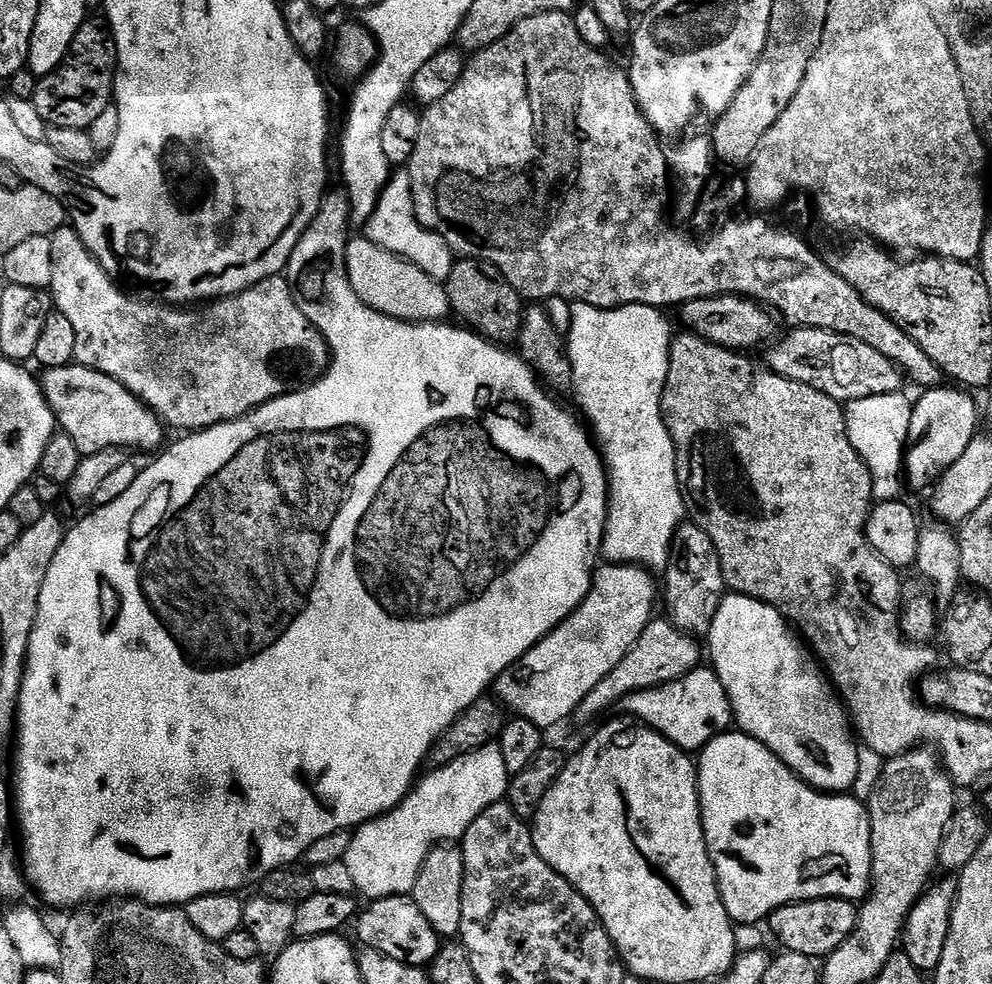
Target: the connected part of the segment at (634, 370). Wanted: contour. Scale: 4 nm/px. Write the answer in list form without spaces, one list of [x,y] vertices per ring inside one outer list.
[[[579,302],[573,303],[572,321],[566,324],[566,343],[568,345],[568,357],[572,367],[572,388],[576,392],[576,400],[580,403],[579,411],[598,445],[600,455],[604,458],[604,467],[608,469],[608,521],[604,527],[604,543],[602,556],[610,564],[634,564],[651,570],[653,573],[663,573],[668,567],[668,559],[672,556],[672,539],[679,530],[680,525],[685,523],[686,509],[684,496],[680,493],[680,483],[676,477],[676,447],[666,430],[666,422],[660,407],[662,406],[662,394],[666,386],[666,374],[670,362],[670,349],[674,339],[674,331],[668,325],[668,320],[659,308],[651,308],[645,304],[631,304],[621,308],[599,308]]]

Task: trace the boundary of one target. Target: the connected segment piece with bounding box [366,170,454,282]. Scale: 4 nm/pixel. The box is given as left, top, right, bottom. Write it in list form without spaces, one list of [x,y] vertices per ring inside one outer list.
[[[406,170],[391,173],[391,179],[381,190],[380,200],[376,204],[373,216],[366,225],[366,238],[378,247],[410,261],[418,270],[430,274],[430,278],[447,282],[454,263],[452,247],[438,234],[426,230],[414,214],[414,198],[410,186],[410,174]]]

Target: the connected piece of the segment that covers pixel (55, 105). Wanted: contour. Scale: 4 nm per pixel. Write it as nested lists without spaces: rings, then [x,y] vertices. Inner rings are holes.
[[[89,19],[74,34],[74,42],[69,46],[64,55],[64,61],[49,74],[37,79],[36,93],[32,98],[32,104],[37,108],[40,119],[48,126],[62,126],[63,128],[83,128],[87,130],[106,110],[114,100],[114,85],[116,83],[116,39],[112,36],[112,30],[108,27],[108,21]]]

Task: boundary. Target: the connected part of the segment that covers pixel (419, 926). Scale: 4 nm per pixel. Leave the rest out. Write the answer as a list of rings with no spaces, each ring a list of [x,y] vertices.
[[[411,895],[373,900],[367,907],[354,920],[356,936],[363,947],[382,950],[386,958],[395,958],[397,962],[406,962],[410,966],[424,968],[431,965],[440,949],[442,937],[434,930],[434,926],[430,926],[430,922],[426,922],[426,914],[418,910]]]

